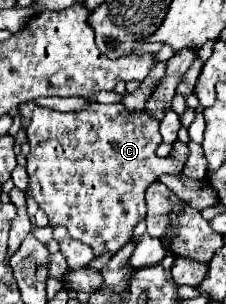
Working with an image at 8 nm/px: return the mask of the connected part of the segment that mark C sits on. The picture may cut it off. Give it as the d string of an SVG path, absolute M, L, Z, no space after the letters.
M90 104L84 110L58 112L52 108L36 108L26 130L30 140L28 176L30 194L38 206L48 214L50 226L64 226L74 240L90 246L94 256L116 254L132 240L134 226L146 216L144 192L162 174L180 174L184 164L174 158L158 158L156 148L162 142L158 120L148 112L128 112L122 104Z

